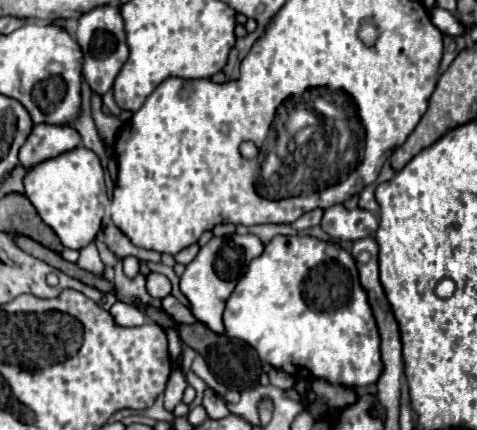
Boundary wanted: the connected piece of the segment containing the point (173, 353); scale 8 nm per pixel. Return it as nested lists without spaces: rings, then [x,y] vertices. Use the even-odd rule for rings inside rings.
[[[172,328],[166,330],[168,338],[168,350],[173,361],[177,361],[180,354],[182,353],[182,344],[176,333]]]

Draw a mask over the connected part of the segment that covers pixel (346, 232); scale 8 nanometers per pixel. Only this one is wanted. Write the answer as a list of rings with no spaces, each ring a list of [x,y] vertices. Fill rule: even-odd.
[[[332,205],[324,211],[322,229],[332,239],[356,241],[362,237],[372,237],[378,229],[378,219],[366,209],[346,209],[344,205]]]

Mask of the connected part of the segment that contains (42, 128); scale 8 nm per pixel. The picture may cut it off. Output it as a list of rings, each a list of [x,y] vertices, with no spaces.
[[[36,125],[20,149],[20,163],[24,169],[32,169],[42,161],[54,159],[80,145],[80,135],[74,127]]]

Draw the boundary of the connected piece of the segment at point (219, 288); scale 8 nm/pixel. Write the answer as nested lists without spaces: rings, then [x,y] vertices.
[[[230,235],[230,237],[212,237],[196,255],[196,259],[186,265],[184,275],[180,277],[180,291],[190,301],[190,311],[196,317],[196,321],[204,321],[210,331],[216,331],[218,335],[224,333],[222,325],[222,311],[224,303],[234,291],[238,279],[246,273],[248,263],[262,255],[262,241],[256,235]]]

